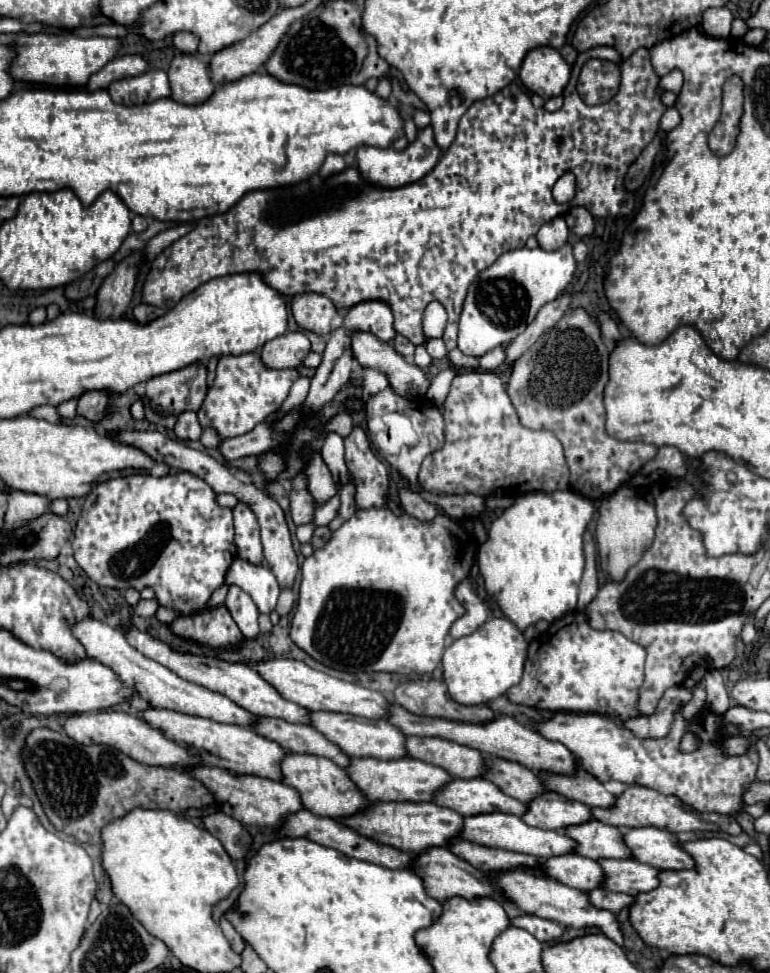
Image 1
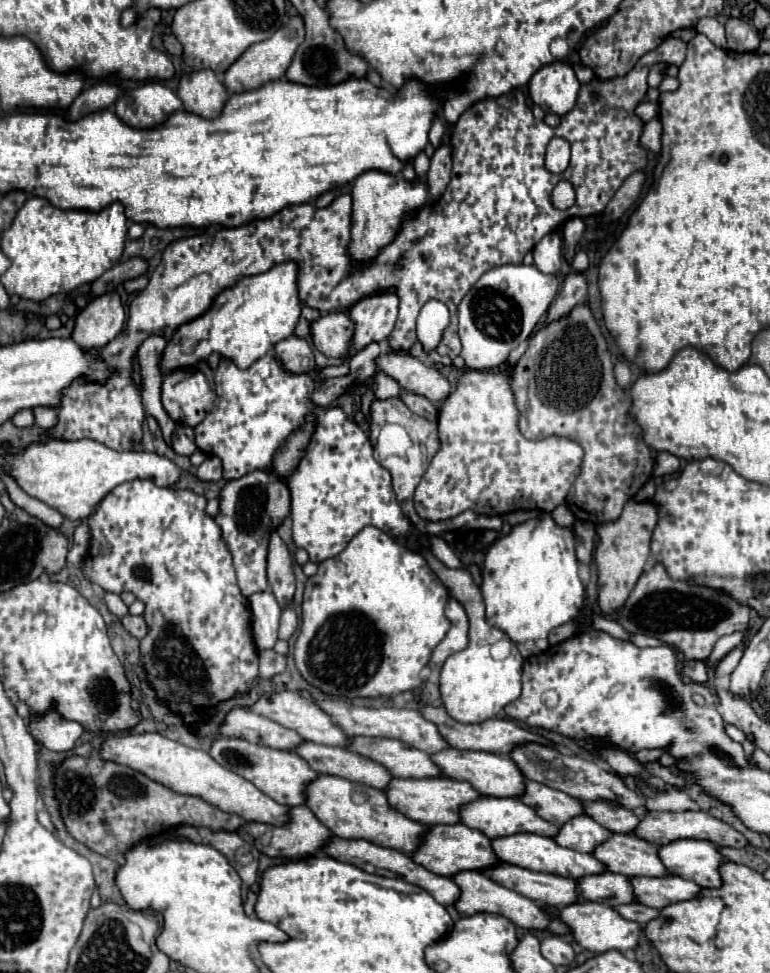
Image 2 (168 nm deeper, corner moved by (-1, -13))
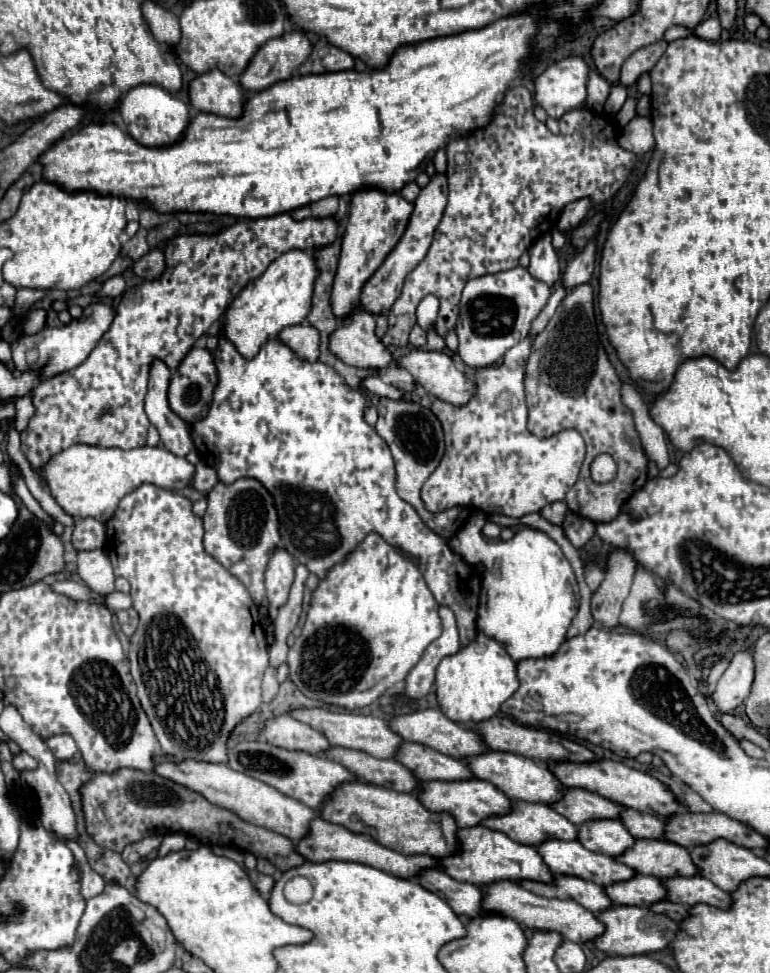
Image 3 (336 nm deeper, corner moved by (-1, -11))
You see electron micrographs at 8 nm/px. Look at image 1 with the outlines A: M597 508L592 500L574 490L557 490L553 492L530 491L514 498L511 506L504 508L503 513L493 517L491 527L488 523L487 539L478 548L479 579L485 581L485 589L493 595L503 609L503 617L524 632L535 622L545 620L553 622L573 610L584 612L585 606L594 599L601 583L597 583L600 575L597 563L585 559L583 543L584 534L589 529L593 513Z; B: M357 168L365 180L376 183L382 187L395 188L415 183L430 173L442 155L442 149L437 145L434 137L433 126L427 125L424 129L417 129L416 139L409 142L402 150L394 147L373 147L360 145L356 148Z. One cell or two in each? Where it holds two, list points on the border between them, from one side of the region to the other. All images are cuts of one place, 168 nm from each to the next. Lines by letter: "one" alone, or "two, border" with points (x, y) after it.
A: two, border (587, 560), (577, 584), (576, 609)
B: one

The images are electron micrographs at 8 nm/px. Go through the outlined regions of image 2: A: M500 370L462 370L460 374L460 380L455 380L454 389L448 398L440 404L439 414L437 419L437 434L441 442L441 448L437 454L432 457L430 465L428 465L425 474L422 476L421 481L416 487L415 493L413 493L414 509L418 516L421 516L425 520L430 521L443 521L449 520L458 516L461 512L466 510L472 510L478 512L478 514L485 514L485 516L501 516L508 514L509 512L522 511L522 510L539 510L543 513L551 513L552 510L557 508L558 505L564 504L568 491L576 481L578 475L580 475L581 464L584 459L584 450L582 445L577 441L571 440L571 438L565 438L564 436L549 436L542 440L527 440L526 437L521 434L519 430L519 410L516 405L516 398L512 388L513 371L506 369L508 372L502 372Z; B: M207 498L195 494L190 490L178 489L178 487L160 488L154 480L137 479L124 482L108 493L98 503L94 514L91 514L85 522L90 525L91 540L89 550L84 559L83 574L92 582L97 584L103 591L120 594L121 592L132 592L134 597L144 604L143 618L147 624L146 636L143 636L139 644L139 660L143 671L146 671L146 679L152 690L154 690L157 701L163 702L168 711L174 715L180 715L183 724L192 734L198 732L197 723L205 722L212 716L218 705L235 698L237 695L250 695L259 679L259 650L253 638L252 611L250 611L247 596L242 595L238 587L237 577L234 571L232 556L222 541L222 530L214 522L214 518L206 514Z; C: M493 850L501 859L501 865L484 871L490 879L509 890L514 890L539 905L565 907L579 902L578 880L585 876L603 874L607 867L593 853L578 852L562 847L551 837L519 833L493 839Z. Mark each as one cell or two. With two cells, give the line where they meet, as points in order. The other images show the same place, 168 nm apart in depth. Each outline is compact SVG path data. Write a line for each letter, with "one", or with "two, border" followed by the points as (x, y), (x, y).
A: one
B: one
C: two, border (501, 863), (511, 863), (534, 871), (556, 873), (566, 877), (573, 877), (577, 880)

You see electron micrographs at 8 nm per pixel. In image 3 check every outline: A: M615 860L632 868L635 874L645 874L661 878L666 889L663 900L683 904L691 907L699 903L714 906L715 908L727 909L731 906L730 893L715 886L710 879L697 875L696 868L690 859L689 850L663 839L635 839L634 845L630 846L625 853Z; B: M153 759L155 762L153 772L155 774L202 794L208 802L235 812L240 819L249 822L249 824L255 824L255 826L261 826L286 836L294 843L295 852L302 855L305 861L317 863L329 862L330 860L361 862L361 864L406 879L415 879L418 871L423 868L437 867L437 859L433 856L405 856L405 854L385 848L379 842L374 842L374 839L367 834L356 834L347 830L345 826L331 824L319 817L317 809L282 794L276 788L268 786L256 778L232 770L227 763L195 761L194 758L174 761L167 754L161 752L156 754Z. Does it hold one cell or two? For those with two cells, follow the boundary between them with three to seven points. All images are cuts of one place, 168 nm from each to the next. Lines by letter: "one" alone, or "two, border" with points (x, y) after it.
A: two, border (696, 875), (673, 875), (663, 881)
B: two, border (318, 817), (316, 816), (309, 823), (306, 834), (294, 843)

